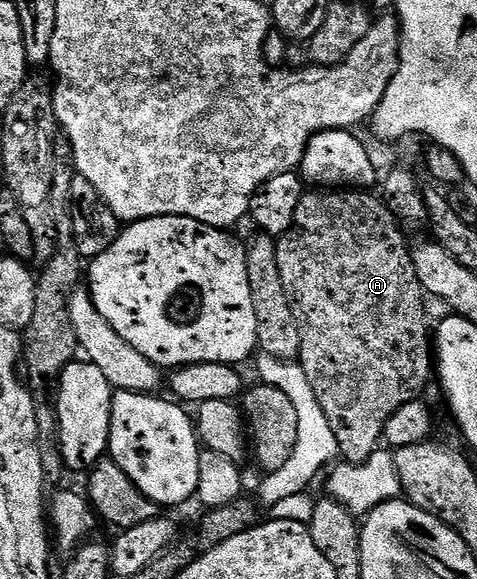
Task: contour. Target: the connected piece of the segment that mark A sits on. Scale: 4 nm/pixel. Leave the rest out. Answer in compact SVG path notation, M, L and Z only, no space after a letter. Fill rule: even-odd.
M308 190L302 202L298 202L298 210L294 214L292 228L276 240L278 269L285 287L286 298L289 299L290 310L296 319L298 334L301 335L301 348L298 357L300 369L306 374L310 386L314 390L314 398L318 398L318 406L322 414L330 422L330 430L334 430L334 438L340 447L340 456L347 463L361 464L370 458L372 452L381 447L384 439L384 427L394 414L394 410L402 410L406 402L414 402L425 394L424 383L434 376L434 348L430 343L430 324L424 321L424 300L426 293L418 282L418 274L414 274L412 248L404 241L405 233L396 219L388 213L379 195L371 196L368 190Z

